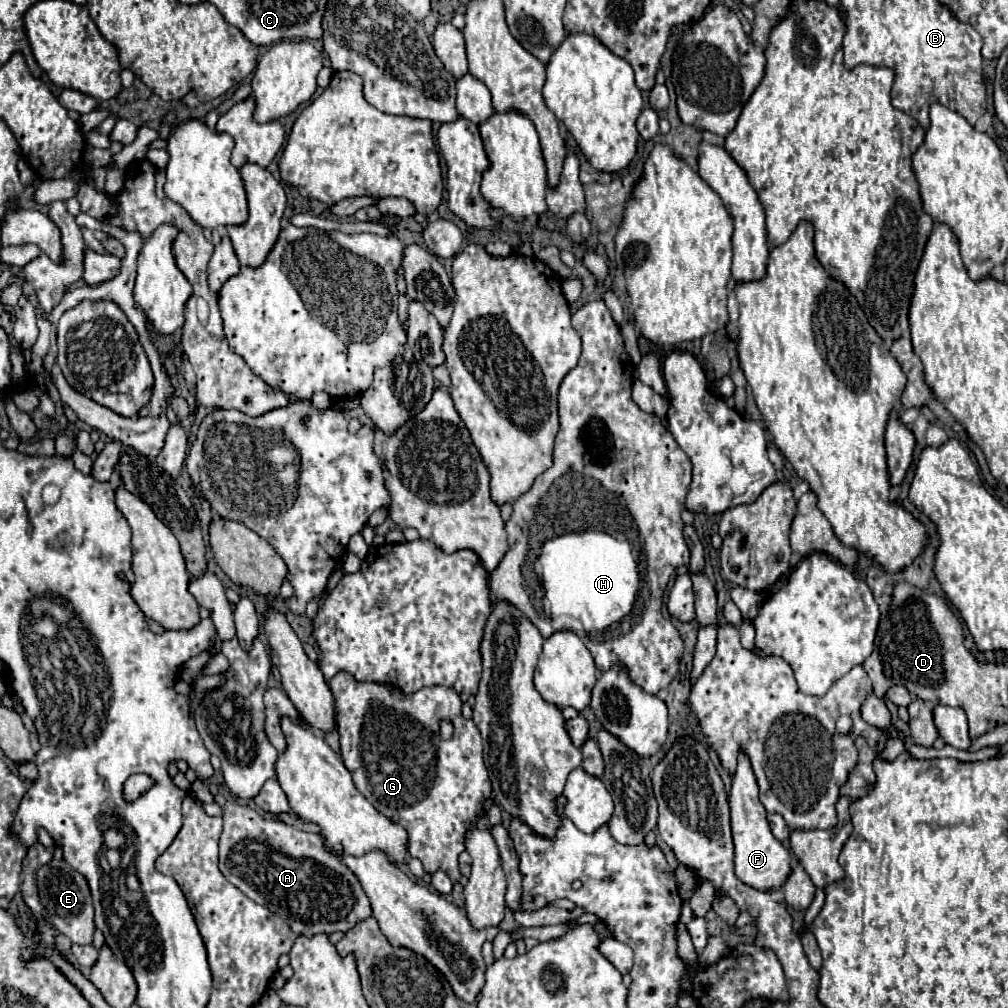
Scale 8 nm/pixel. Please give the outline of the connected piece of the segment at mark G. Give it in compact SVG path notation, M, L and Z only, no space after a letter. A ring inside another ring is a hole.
M338 672L328 686L336 698L342 760L350 770L356 788L380 814L408 832L406 850L424 864L426 872L434 874L442 868L452 880L460 880L458 856L464 852L464 834L468 824L480 814L482 800L490 796L492 790L482 760L480 732L472 720L462 718L460 696L446 686L430 686L414 694L404 694L390 684L358 682L348 672ZM442 720L448 720L454 726L454 734L448 740L440 736Z

